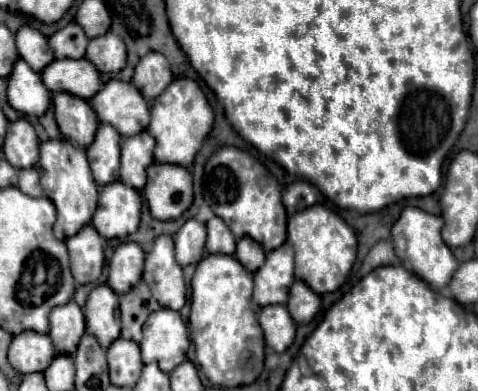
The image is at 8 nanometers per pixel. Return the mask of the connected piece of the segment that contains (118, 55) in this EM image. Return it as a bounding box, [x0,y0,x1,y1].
[86,31,126,73]

